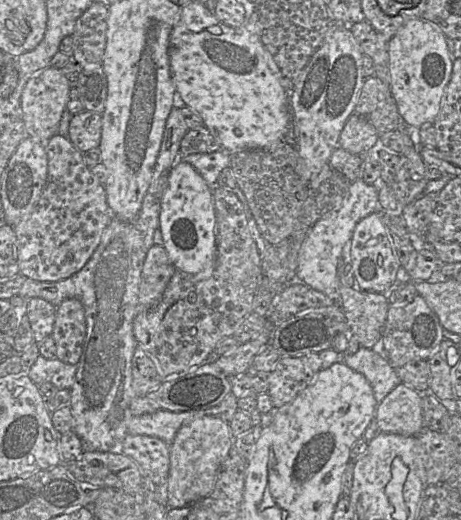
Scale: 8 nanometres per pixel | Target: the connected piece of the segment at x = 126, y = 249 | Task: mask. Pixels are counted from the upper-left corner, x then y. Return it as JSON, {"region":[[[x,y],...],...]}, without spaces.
{"region":[[[178,103],[168,115],[151,184],[136,219],[125,222],[113,216],[99,245],[80,271],[60,281],[28,278],[18,294],[26,300],[42,298],[56,307],[66,299],[76,298],[84,307],[86,336],[80,360],[76,364],[75,380],[70,388],[70,407],[71,431],[81,439],[85,451],[122,453],[123,440],[129,434],[157,437],[171,445],[184,424],[204,416],[220,417],[219,405],[186,412],[158,410],[140,416],[130,415],[128,410],[131,400],[138,395],[133,388],[132,378],[132,359],[138,346],[133,323],[141,313],[139,288],[143,264],[148,250],[154,245],[154,233],[159,226],[163,197],[160,194],[166,187],[165,176],[182,160],[180,144],[188,130]]]}

